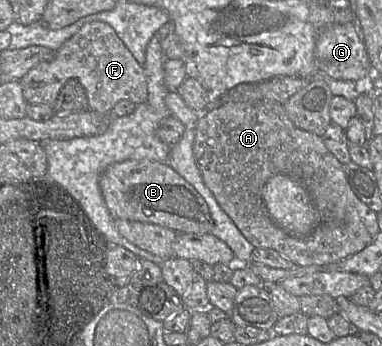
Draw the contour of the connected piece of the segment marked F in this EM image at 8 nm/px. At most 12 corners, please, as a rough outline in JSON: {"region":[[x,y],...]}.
{"region":[[85,24],[19,82],[53,108],[72,79],[89,109],[148,97],[143,66],[114,29]]}

